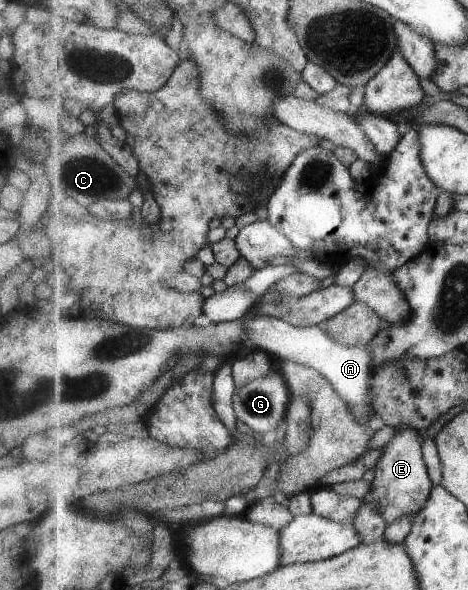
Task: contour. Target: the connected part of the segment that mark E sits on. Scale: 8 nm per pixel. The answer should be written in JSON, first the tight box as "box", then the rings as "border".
{"box":[363,425,435,524],"border":[[[403,425],[398,427],[397,431],[398,434],[384,448],[384,453],[374,468],[375,477],[371,484],[372,488],[363,498],[363,501],[379,511],[387,524],[392,524],[409,514],[419,513],[431,498],[431,492],[435,486],[424,464],[422,442],[420,442],[421,432]]]}

